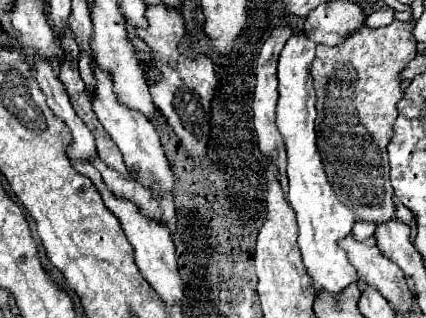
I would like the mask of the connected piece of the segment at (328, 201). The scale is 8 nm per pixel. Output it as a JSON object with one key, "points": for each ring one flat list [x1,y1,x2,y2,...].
{"points":[[300,31,292,35,278,59,278,107,276,107,276,125,284,137,286,151,288,151,288,203,296,211,300,235,298,247,302,251,304,267,312,279,316,295,330,293,340,295,352,283,358,281,358,273,354,265,348,261,346,251,338,245,338,239,350,235,352,225,356,223,356,215,338,201,332,185,324,173,318,147,316,147,316,93,312,87,310,65,314,59,316,45,306,39,306,33]]}

